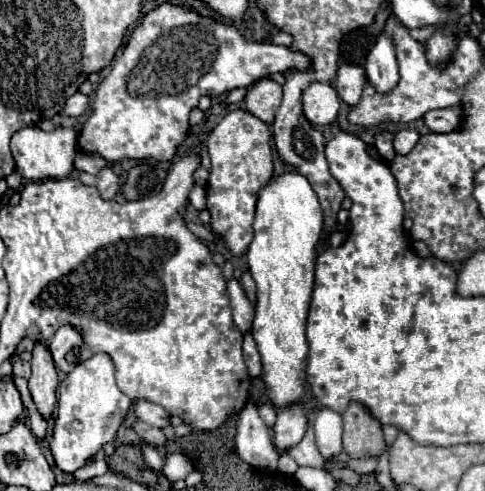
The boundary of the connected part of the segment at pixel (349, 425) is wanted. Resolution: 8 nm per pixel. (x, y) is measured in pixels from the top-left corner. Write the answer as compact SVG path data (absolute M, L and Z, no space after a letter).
M349 402L343 416L343 450L353 458L379 456L385 450L381 422L361 402Z

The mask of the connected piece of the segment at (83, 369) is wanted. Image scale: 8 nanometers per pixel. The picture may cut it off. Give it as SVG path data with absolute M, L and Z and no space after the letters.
M95 354L81 362L81 366L75 366L75 370L59 384L57 420L45 438L57 468L75 472L85 466L107 442L115 440L117 428L123 424L129 408L131 400L117 388L115 368L107 354Z

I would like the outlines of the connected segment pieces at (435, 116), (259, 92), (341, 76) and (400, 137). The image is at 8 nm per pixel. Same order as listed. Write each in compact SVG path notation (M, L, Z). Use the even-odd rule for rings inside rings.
M443 108L443 110L429 110L423 120L431 132L451 132L459 128L461 108Z
M261 78L249 88L245 104L253 116L271 124L277 108L281 106L281 86L271 78Z
M343 64L337 70L337 92L341 96L343 102L355 106L363 94L363 86L365 86L367 78L365 78L365 70L361 66L351 66L351 64Z
M403 128L397 132L393 140L393 148L397 154L407 154L419 140L419 132L415 128Z

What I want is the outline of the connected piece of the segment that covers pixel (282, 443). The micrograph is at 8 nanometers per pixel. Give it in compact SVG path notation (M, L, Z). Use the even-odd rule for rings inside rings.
M287 406L277 412L277 420L273 426L273 444L279 452L291 450L301 442L307 430L307 414L301 406Z

